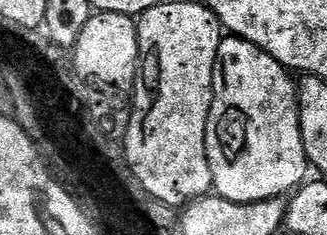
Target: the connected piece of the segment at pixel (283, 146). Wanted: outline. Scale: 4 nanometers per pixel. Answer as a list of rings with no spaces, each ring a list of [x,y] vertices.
[[[224,36],[220,39],[218,56],[216,57],[216,71],[214,72],[214,100],[210,108],[210,120],[206,124],[206,156],[210,160],[210,172],[212,173],[212,184],[215,193],[219,197],[231,202],[257,202],[258,200],[270,200],[281,196],[288,196],[293,193],[309,177],[310,167],[308,157],[302,148],[302,132],[300,131],[300,121],[298,112],[300,111],[300,100],[298,97],[298,86],[293,75],[274,56],[262,52],[254,44],[235,36]]]

